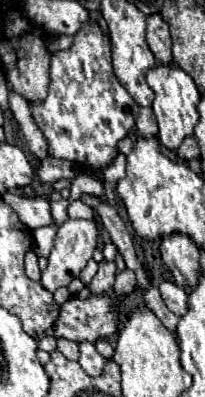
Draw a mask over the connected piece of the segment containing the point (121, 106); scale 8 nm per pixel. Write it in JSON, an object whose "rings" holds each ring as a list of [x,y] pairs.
{"rings":[[[84,22],[74,34],[74,42],[66,52],[56,52],[50,58],[50,84],[48,96],[42,102],[30,102],[30,112],[48,142],[48,156],[74,162],[82,168],[104,170],[118,154],[118,142],[124,140],[130,130],[136,128],[140,106],[128,94],[128,90],[116,80],[110,60],[110,38],[98,26],[98,22]]]}

